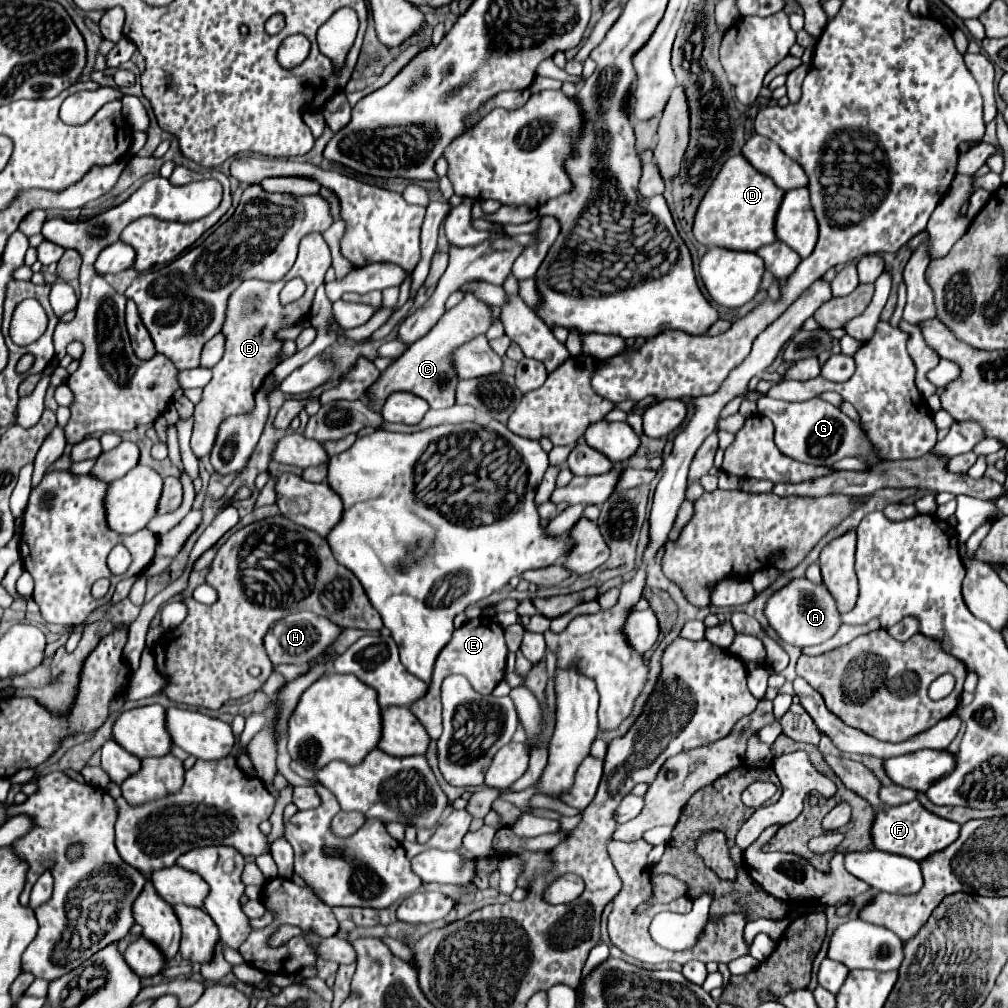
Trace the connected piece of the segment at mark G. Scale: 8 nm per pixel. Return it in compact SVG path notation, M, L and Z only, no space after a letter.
M772 397L758 399L758 411L772 419L776 425L776 445L778 449L796 459L810 465L826 465L830 467L842 457L852 457L860 451L868 459L868 463L880 463L876 455L870 451L870 445L864 441L864 435L848 415L844 415L838 407L814 397L810 401L802 403L788 403L788 401L776 401Z

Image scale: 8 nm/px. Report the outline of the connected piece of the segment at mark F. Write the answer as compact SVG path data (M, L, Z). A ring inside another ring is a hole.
M910 801L904 805L884 807L876 811L876 819L872 823L872 843L874 843L874 849L878 851L904 855L914 861L922 861L928 855L948 847L958 837L958 831L960 831L958 823L952 823L934 813L928 813L918 801Z

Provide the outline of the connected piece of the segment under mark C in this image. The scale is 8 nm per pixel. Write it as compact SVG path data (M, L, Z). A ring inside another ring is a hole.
M464 295L464 301L458 303L454 309L446 311L436 327L432 327L432 331L428 335L424 335L424 339L416 341L414 345L410 345L410 349L398 357L382 375L380 379L370 387L368 391L368 407L376 413L382 411L384 401L388 399L390 393L396 391L408 391L408 393L416 393L418 397L426 399L428 405L432 409L446 409L454 405L454 395L456 395L456 371L452 367L450 355L456 347L464 345L466 341L474 339L480 333L486 333L488 327L492 323L492 313L490 307L482 301L478 301L474 295Z

